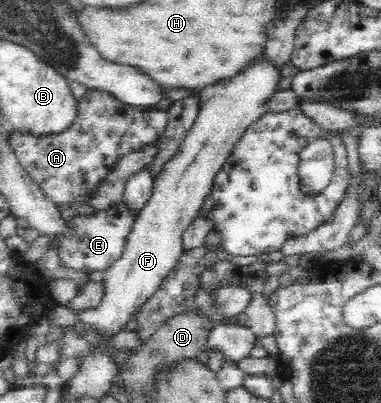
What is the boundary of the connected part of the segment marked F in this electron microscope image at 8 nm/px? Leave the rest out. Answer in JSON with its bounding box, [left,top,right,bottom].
[77,56,279,344]

